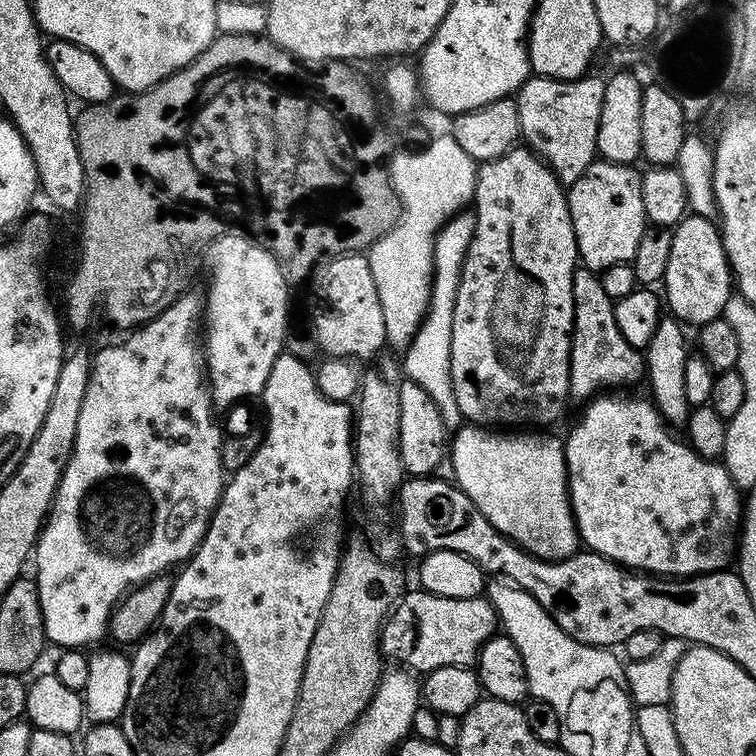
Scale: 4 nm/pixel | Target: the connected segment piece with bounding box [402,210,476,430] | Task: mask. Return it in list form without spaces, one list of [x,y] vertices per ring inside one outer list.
[[[461,210],[436,235],[436,245],[432,255],[432,293],[428,309],[414,338],[402,352],[402,371],[405,377],[422,386],[426,394],[430,394],[430,398],[442,414],[444,424],[450,430],[455,430],[462,424],[458,398],[454,398],[454,382],[450,378],[450,338],[454,334],[454,302],[458,298],[462,262],[468,256],[468,247],[474,238],[475,225],[475,211]]]

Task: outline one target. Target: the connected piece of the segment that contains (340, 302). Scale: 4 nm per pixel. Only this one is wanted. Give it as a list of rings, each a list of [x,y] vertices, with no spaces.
[[[367,255],[334,256],[323,261],[313,271],[311,284],[314,340],[325,357],[368,362],[385,351],[386,318],[382,318],[382,302],[378,302],[378,286],[374,286]]]

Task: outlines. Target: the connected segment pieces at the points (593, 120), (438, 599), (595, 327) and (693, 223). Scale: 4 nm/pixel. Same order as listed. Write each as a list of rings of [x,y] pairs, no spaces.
[[[532,74],[514,94],[523,143],[548,165],[548,169],[565,186],[578,182],[598,156],[596,143],[604,80],[592,75],[585,74],[578,80],[555,80]]]
[[[423,590],[415,591],[405,591],[388,613],[380,630],[381,653],[416,674],[427,674],[442,666],[463,668],[475,665],[481,646],[497,635],[496,607],[483,595],[455,600]]]
[[[577,267],[572,275],[572,293],[574,294],[574,318],[572,319],[572,341],[570,342],[570,382],[568,395],[573,401],[587,402],[597,394],[609,390],[624,390],[627,384],[641,383],[645,375],[644,354],[641,349],[632,348],[626,338],[622,338],[622,330],[618,330],[616,305],[602,287],[599,275],[591,268]]]
[[[689,214],[672,229],[670,262],[666,262],[663,288],[667,311],[685,326],[699,326],[723,317],[728,297],[734,292],[734,281],[720,229],[713,221]]]

